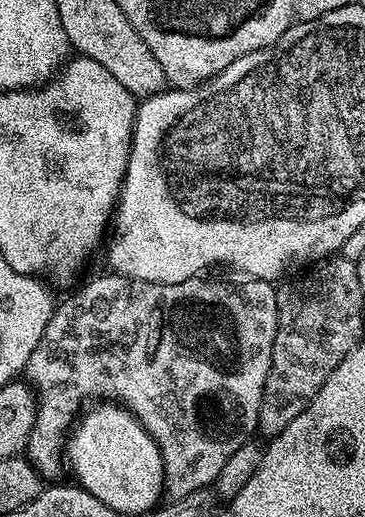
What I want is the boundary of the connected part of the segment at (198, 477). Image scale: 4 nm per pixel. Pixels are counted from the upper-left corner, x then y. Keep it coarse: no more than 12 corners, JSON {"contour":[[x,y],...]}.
{"contour":[[105,273],[24,372],[26,457],[64,469],[82,399],[138,418],[171,500],[251,442],[264,279]]}

